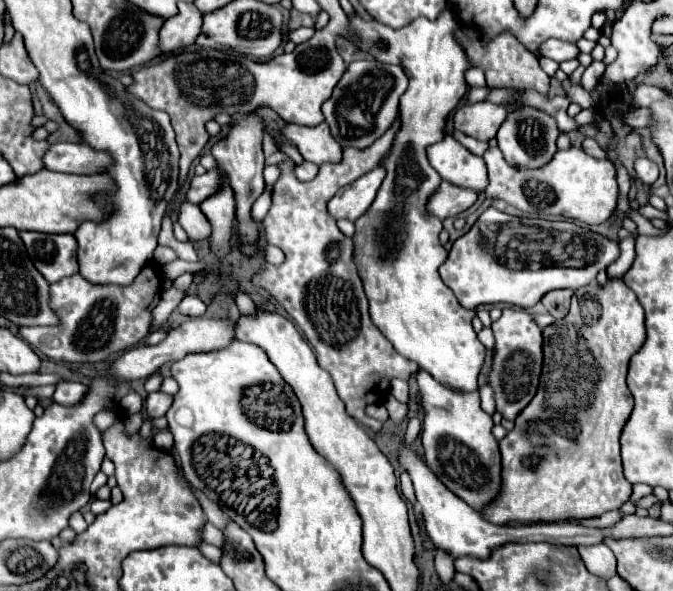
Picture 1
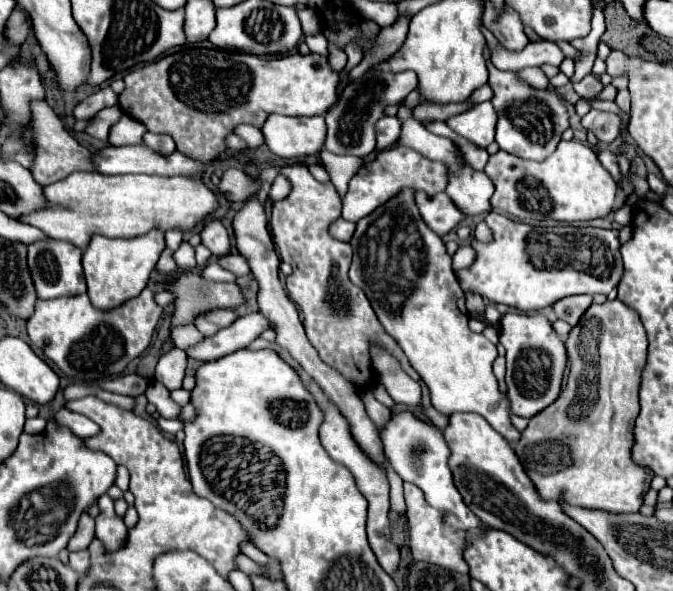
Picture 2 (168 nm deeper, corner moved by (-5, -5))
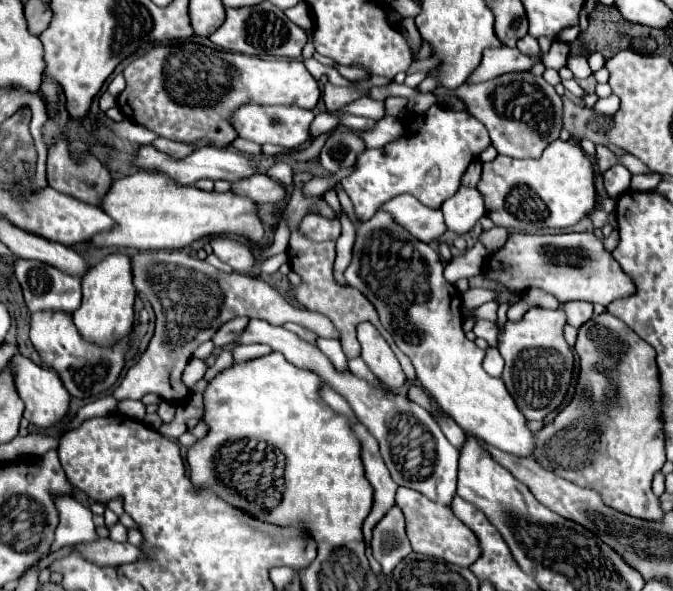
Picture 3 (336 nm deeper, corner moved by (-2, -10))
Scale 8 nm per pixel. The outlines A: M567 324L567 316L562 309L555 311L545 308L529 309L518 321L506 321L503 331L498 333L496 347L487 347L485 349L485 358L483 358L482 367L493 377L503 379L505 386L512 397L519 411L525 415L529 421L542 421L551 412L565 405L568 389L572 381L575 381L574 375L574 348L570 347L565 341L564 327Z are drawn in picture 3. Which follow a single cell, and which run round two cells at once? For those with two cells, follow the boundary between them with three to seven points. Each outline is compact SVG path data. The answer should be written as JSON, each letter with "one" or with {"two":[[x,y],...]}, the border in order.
{"A":{"two":[[496,346],[503,360],[502,377]]}}

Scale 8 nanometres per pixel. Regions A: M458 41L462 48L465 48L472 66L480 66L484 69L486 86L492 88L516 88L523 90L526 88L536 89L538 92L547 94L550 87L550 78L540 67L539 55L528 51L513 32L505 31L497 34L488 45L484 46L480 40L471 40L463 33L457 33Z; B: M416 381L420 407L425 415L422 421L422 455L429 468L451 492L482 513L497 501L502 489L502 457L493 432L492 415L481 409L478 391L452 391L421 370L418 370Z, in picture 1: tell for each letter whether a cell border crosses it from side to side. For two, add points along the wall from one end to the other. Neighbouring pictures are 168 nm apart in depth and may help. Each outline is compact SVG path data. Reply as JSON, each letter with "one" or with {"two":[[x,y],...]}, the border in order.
{"A":"one","B":"one"}

